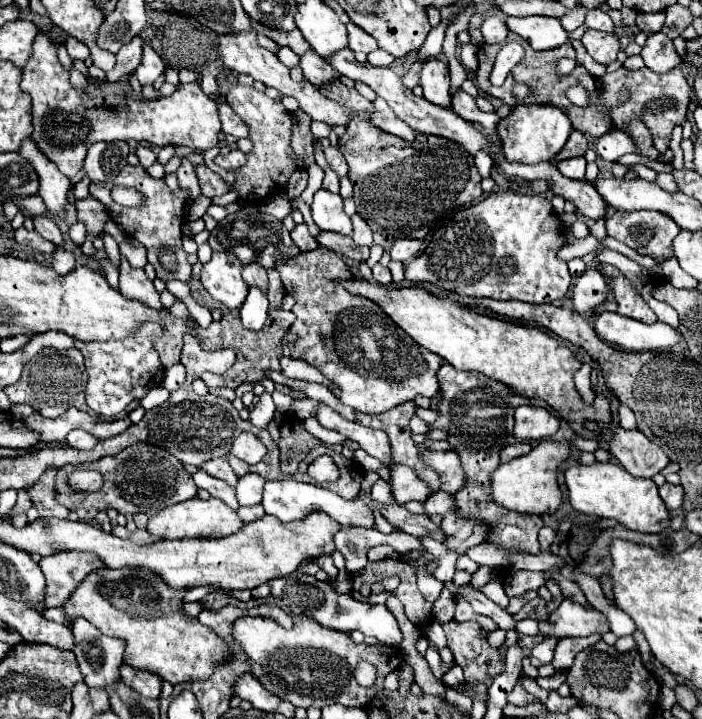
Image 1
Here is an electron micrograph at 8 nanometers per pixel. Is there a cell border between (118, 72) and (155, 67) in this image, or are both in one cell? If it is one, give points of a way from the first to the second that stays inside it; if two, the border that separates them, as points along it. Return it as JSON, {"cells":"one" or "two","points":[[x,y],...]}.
{"cells":"two","points":[[134,73],[137,70],[139,63],[141,63],[144,44]]}

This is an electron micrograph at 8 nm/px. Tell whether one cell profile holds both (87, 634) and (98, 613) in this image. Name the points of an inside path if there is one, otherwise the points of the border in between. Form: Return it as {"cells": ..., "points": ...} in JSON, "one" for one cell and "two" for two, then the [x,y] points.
{"cells":"two","points":[[67,623],[77,617],[82,617],[95,627],[98,627],[101,633],[114,638],[124,639],[126,641],[124,662]]}

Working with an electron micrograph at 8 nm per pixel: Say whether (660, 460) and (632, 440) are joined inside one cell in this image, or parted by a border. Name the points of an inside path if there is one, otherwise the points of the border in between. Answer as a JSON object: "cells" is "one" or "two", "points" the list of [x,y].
{"cells":"one","points":[[649,447]]}

